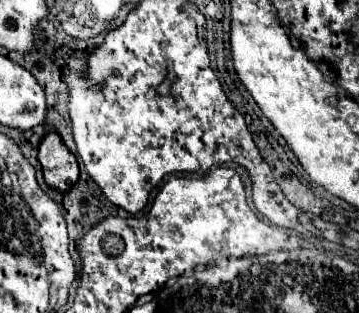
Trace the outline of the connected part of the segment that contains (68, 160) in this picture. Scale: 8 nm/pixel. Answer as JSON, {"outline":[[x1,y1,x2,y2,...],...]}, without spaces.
{"outline":[[49,133,39,145,39,163,45,181,51,189,67,193,79,181,79,167,75,155,63,145,57,133]]}

